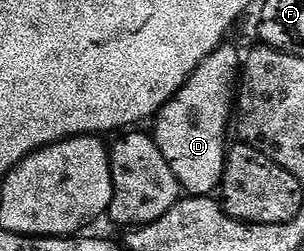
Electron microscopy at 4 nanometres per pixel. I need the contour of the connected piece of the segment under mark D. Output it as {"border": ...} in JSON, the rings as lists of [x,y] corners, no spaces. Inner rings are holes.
{"border":[[[224,41],[222,45],[181,85],[181,89],[154,116],[155,144],[161,149],[173,177],[187,195],[214,196],[220,190],[223,170],[227,164],[227,126],[233,123],[233,108],[237,103],[237,88],[241,82],[241,51]]]}

